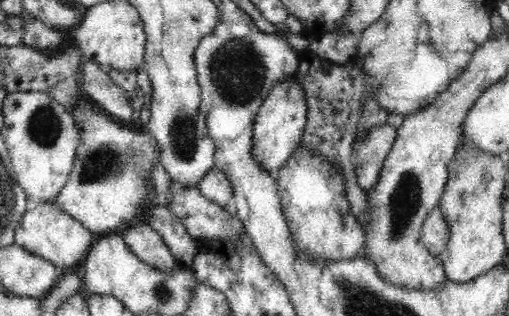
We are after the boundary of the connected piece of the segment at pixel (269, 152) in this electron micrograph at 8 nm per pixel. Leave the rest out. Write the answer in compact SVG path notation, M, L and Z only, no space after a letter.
M287 76L283 82L279 82L263 100L261 108L256 115L255 128L253 130L253 152L255 161L268 170L271 178L278 180L279 168L285 165L300 146L302 135L307 124L307 101L305 91L292 76Z

